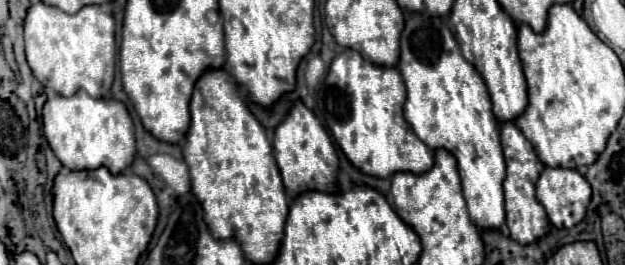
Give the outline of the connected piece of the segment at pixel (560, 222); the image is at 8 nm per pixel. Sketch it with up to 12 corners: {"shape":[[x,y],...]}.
{"shape":[[545,167],[537,199],[557,229],[585,217],[591,185]]}

